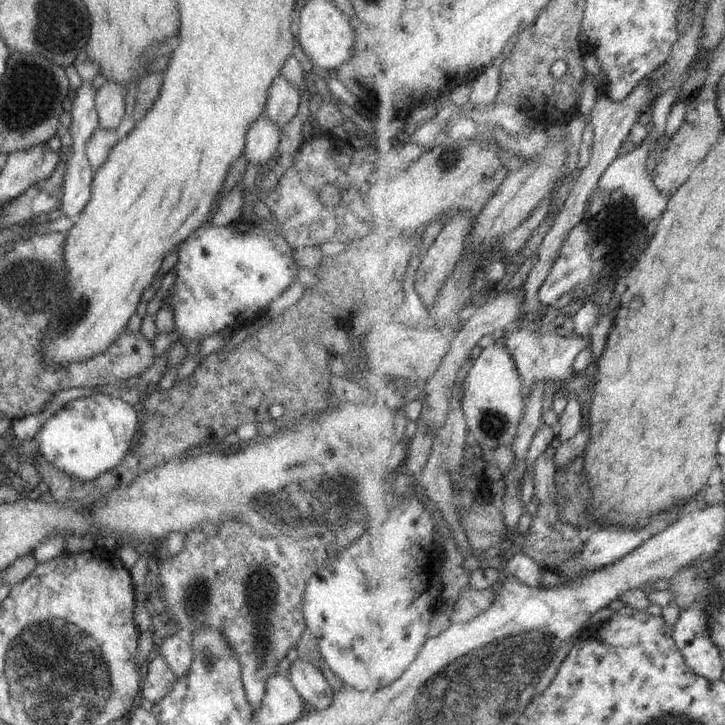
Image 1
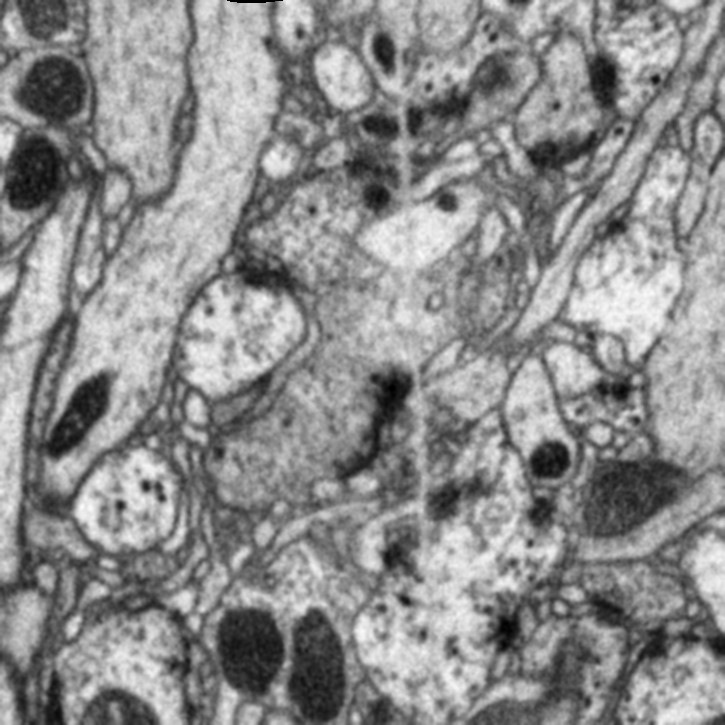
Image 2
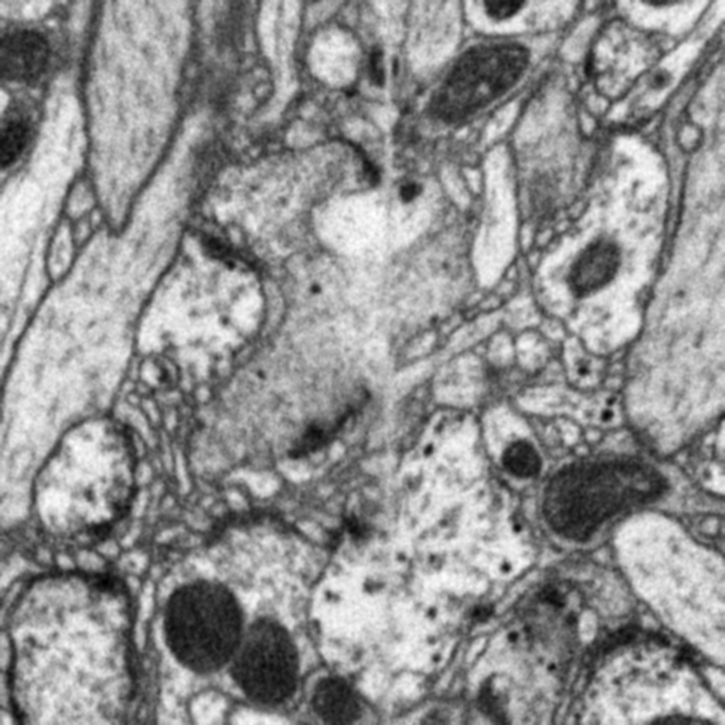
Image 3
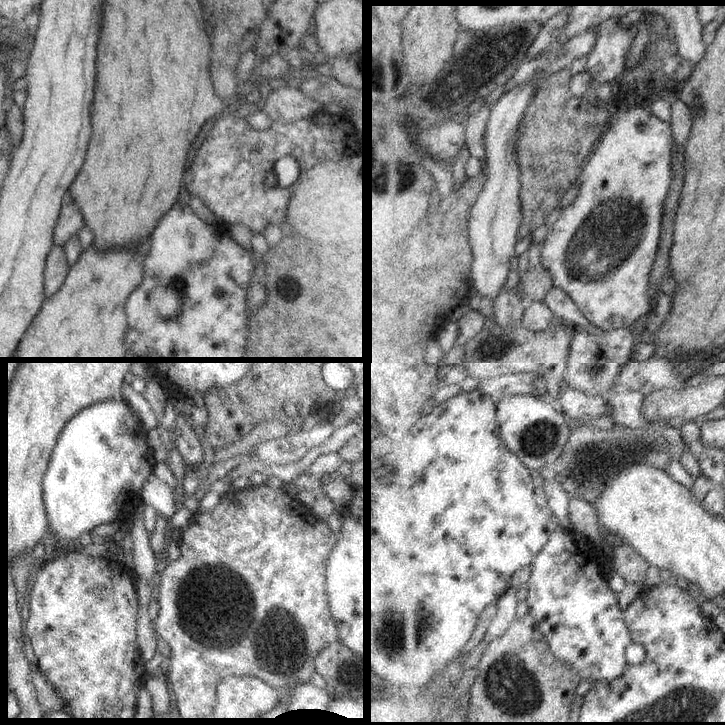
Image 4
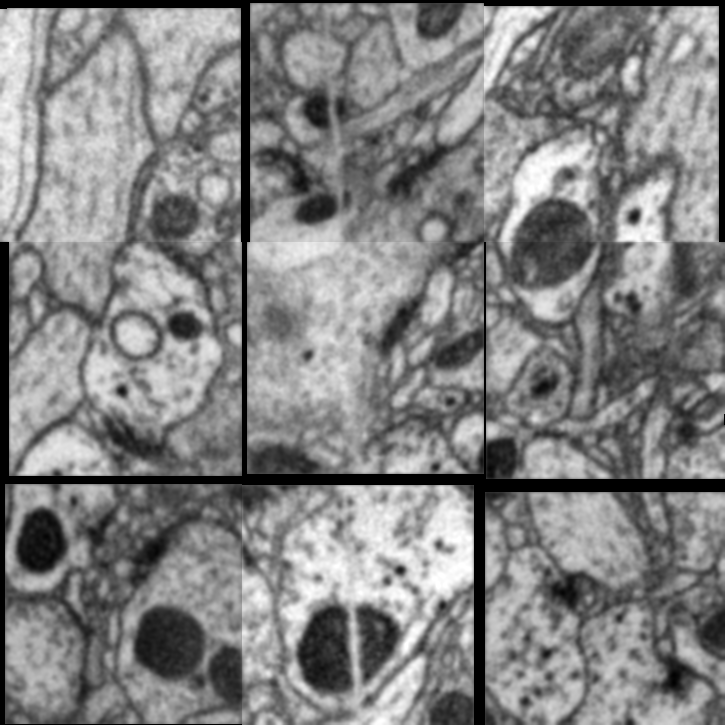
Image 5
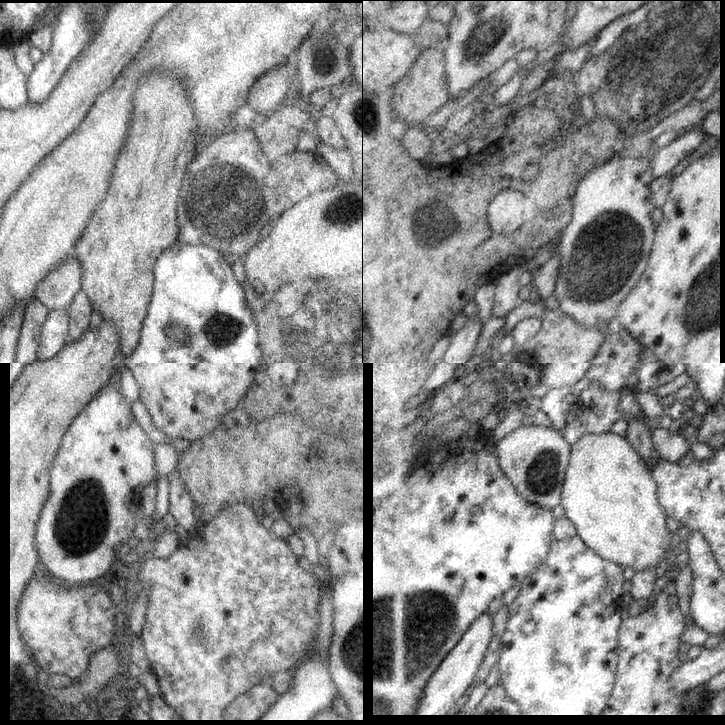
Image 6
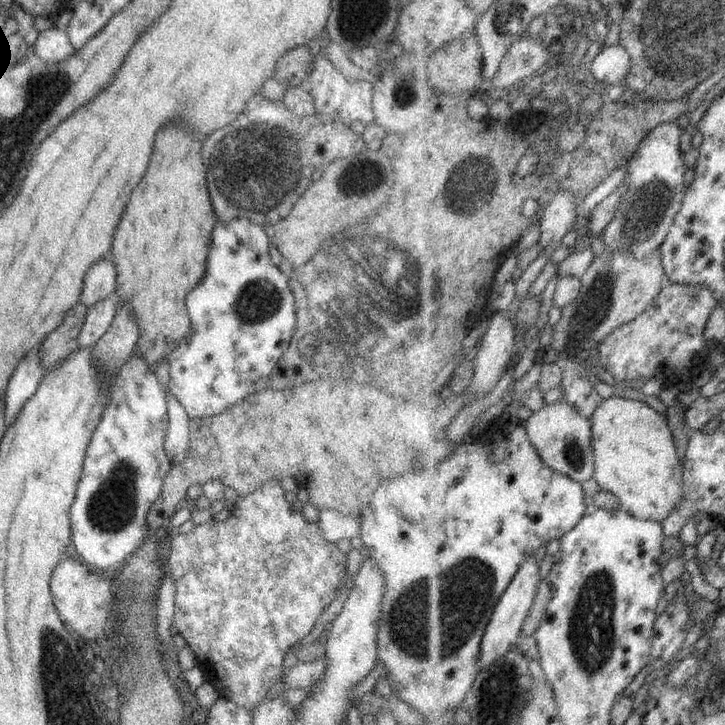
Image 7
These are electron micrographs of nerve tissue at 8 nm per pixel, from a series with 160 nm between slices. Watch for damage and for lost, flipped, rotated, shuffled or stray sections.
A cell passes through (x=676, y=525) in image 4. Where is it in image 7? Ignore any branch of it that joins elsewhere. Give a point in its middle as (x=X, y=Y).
(x=636, y=457)

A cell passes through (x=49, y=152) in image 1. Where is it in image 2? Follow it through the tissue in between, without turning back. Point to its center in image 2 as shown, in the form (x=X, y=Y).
(x=0, y=282)

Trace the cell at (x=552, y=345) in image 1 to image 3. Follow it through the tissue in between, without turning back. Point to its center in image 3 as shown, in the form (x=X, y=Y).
(x=535, y=353)

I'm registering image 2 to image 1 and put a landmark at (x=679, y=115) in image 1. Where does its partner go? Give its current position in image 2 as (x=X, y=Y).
(x=696, y=128)

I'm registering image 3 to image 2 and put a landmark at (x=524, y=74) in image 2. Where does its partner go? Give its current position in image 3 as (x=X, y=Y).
(x=511, y=65)

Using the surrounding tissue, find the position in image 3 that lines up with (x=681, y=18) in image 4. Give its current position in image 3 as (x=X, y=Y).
(x=684, y=46)

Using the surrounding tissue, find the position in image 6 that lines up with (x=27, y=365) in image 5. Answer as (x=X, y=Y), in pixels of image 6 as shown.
(x=62, y=351)

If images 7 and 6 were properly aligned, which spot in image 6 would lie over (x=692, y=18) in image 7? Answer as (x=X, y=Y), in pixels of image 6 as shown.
(x=655, y=62)

